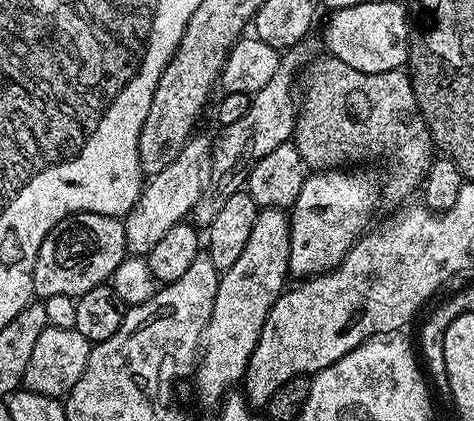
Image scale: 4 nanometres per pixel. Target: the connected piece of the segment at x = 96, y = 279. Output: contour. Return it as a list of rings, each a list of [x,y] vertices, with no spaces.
[[[70,214],[42,240],[42,248],[38,248],[38,256],[32,273],[32,292],[37,299],[49,300],[61,294],[64,298],[75,300],[80,295],[90,292],[90,288],[105,285],[108,278],[124,262],[129,253],[126,232],[121,219],[111,218],[109,214]]]

